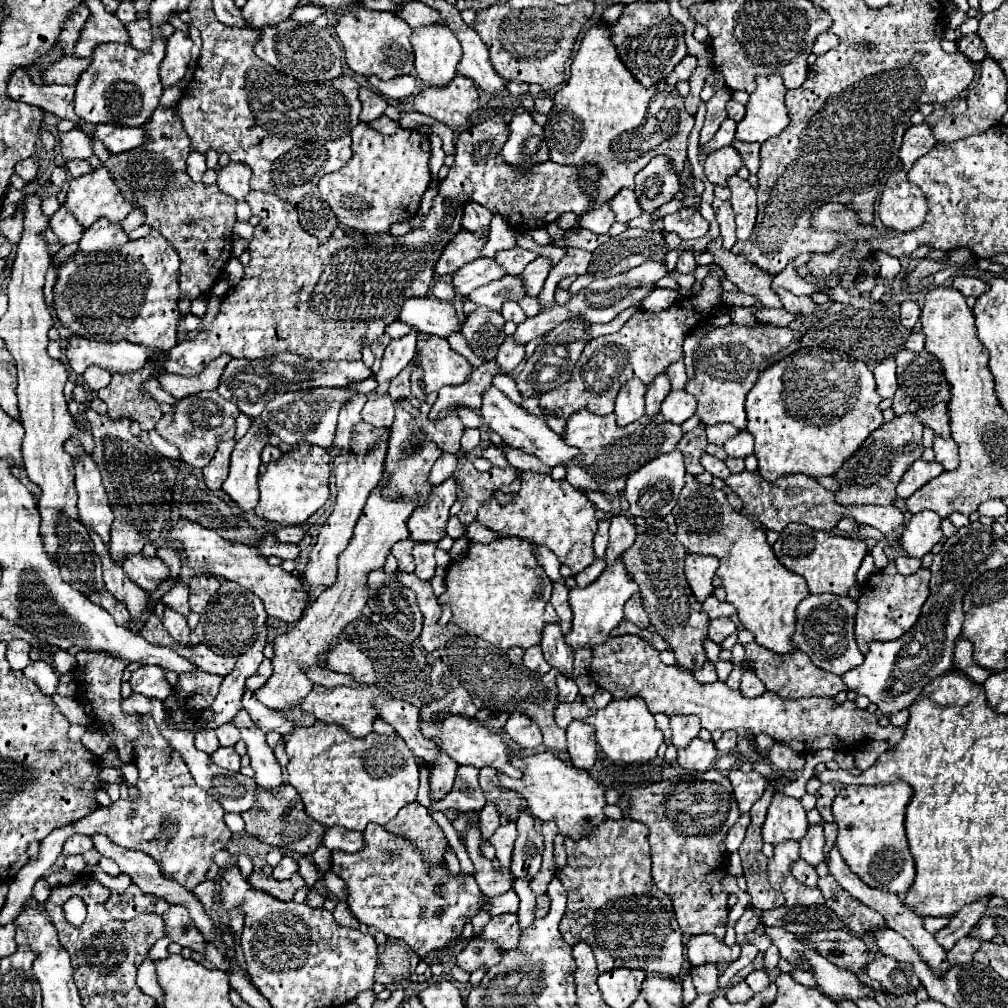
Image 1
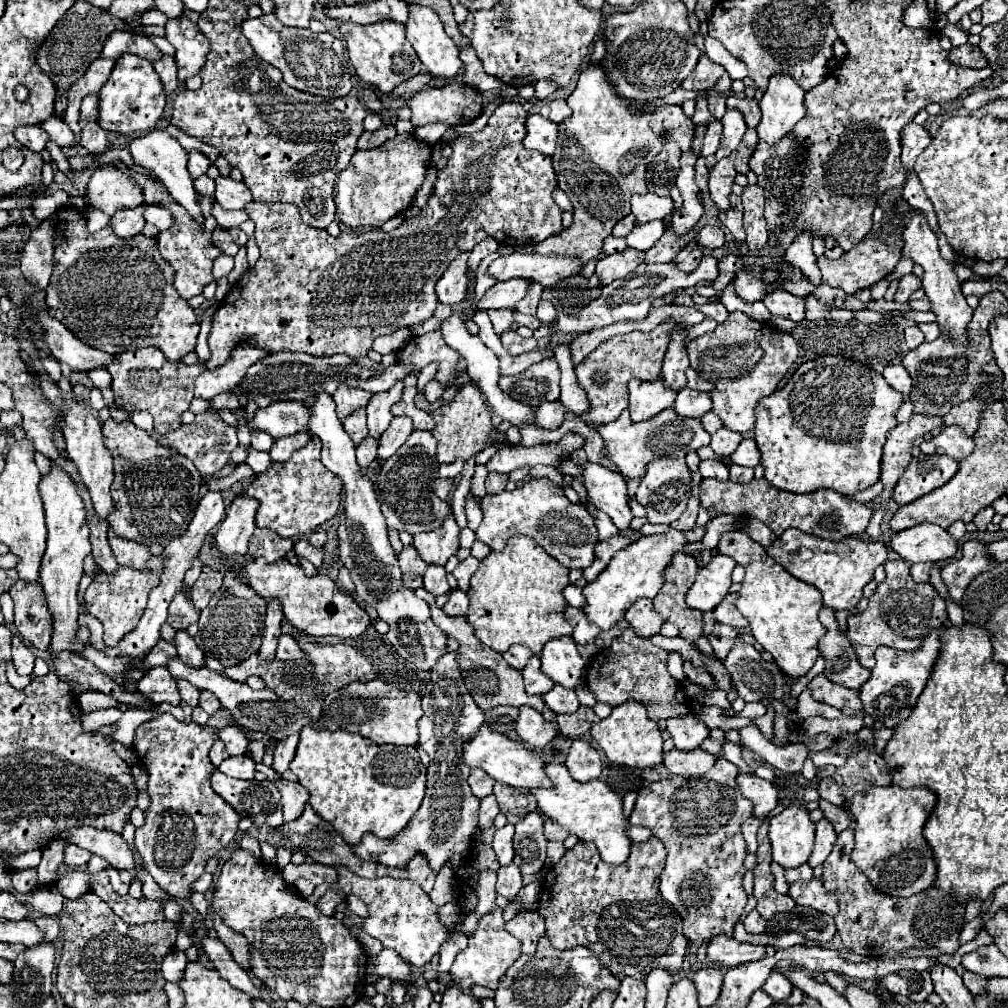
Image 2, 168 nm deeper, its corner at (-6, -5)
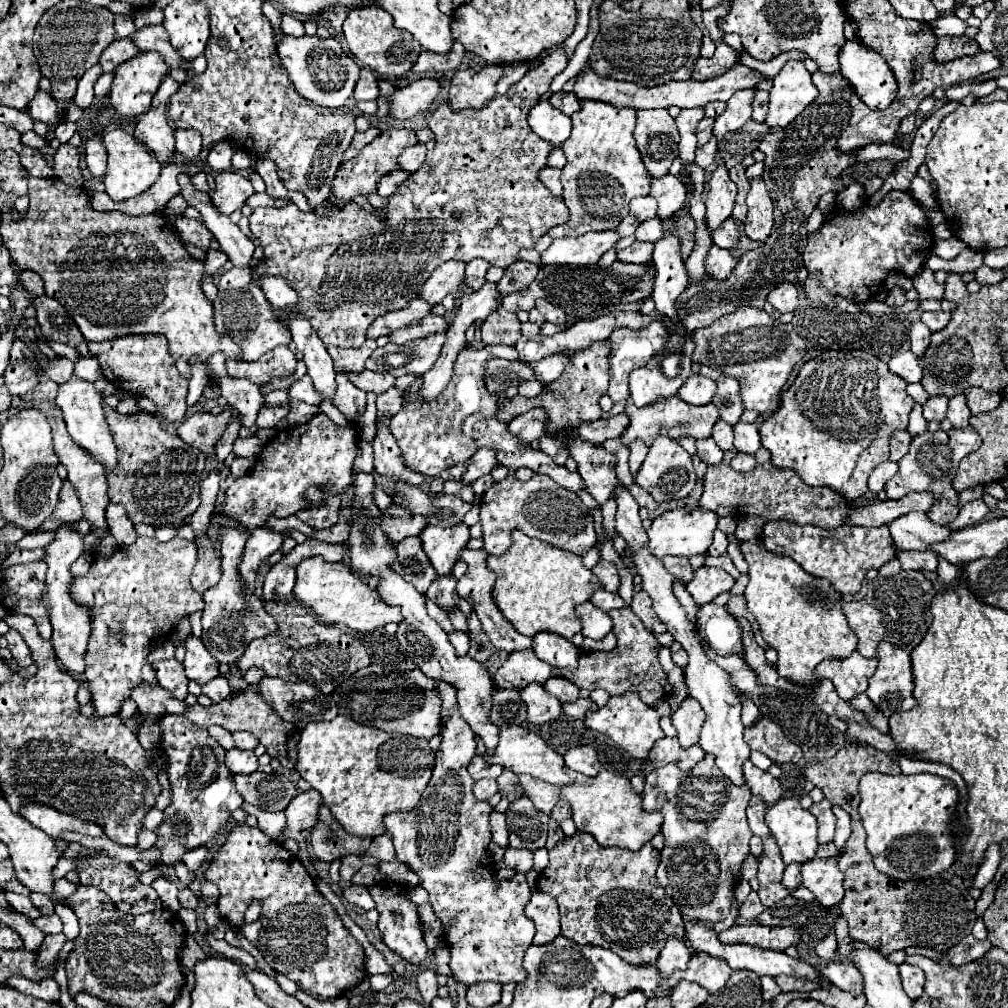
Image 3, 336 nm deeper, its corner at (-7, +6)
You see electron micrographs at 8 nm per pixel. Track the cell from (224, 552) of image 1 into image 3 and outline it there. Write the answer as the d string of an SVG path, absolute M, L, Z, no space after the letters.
M310 557L302 561L296 569L296 587L294 587L294 599L308 605L318 619L322 619L328 625L346 625L352 631L372 632L378 627L384 627L386 623L394 621L400 623L402 615L398 607L386 605L376 589L370 589L366 581L362 581L356 573L350 571L344 563L328 563L322 557Z

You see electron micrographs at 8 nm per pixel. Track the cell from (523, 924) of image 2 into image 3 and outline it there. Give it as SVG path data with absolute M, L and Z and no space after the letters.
M532 893L526 909L526 917L534 921L536 925L536 935L534 935L534 945L546 945L554 937L560 935L560 915L558 915L558 905L556 901L546 895L546 893Z

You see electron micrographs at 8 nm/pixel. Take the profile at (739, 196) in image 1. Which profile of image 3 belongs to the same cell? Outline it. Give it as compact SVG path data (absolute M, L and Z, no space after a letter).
M760 177L752 179L750 185L752 187L750 187L750 193L746 199L748 219L744 223L744 229L746 229L746 235L750 239L764 241L772 233L772 225L774 225L772 199L770 199L770 193Z

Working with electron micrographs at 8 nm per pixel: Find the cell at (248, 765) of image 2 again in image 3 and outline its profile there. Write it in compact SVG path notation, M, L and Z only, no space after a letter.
M230 749L226 753L226 767L232 773L254 773L258 769L258 757L254 755L254 751L242 751L242 749Z

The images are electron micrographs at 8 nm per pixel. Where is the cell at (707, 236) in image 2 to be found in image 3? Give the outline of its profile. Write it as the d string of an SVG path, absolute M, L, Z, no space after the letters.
M728 217L718 229L714 229L712 237L714 237L714 245L716 245L716 247L722 247L722 249L732 249L732 247L736 247L736 241L738 241L736 221L734 221L732 217Z

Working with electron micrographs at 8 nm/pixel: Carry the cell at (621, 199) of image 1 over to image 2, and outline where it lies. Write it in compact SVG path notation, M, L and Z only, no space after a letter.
M635 194L631 200L631 212L637 216L639 224L647 224L651 220L665 220L669 214L675 212L671 196L659 198L657 194Z

